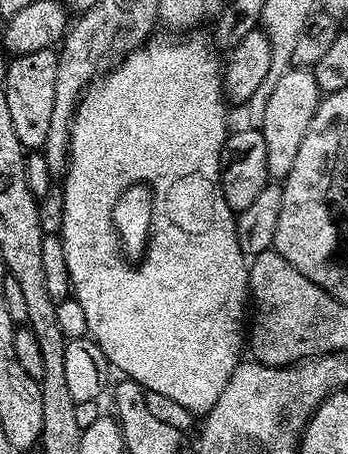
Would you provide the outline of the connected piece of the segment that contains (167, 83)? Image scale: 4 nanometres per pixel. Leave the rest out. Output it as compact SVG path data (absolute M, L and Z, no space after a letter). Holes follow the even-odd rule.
M208 33L185 34L182 38L157 37L150 37L118 62L112 70L100 75L77 103L73 126L69 130L69 160L63 171L65 183L61 186L59 237L63 246L63 257L67 260L72 297L76 298L83 308L83 313L87 316L88 337L103 351L106 363L113 365L114 362L122 370L120 373L124 377L133 378L146 390L168 396L195 416L204 416L215 404L215 400L219 400L223 388L227 388L227 380L231 380L231 372L235 372L238 362L243 358L243 327L247 322L247 299L250 297L249 262L239 248L235 212L229 207L221 191L221 149L231 130L231 125L229 126L228 120L225 119L227 99L223 85L222 55L213 45ZM126 184L147 184L153 199L153 222L149 226L149 244L143 257L136 264L130 264L122 254L113 229L113 205L127 188Z

